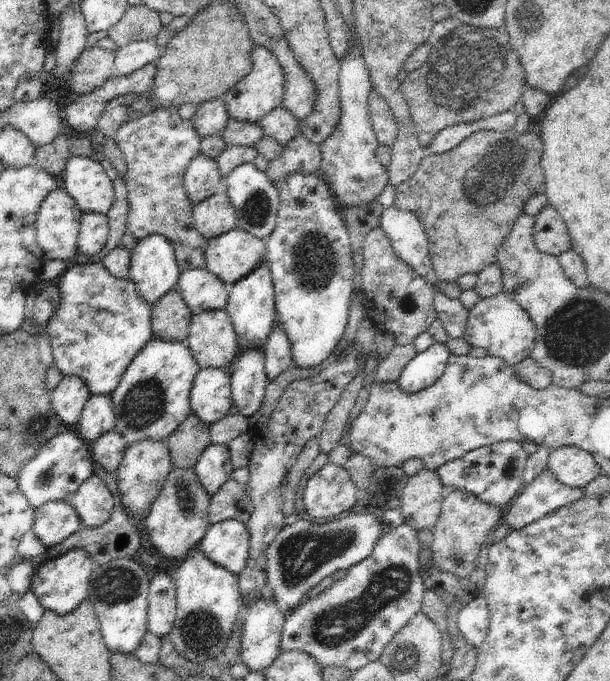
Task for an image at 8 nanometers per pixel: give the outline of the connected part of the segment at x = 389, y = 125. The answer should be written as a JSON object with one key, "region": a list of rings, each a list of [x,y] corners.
{"region":[[[372,89],[368,96],[370,122],[380,145],[392,146],[398,136],[398,123],[392,114],[391,108],[383,96],[376,89]]]}

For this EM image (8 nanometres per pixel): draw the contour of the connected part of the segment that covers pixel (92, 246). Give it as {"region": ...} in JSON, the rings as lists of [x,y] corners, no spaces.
{"region":[[[103,214],[82,215],[79,224],[78,250],[95,257],[104,246],[109,233],[109,218]]]}

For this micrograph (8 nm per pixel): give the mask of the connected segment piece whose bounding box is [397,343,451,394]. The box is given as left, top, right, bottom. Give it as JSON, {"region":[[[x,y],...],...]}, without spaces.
{"region":[[[434,343],[427,350],[417,353],[404,366],[397,380],[398,386],[408,394],[416,394],[428,388],[442,376],[450,354],[450,350],[444,343]]]}

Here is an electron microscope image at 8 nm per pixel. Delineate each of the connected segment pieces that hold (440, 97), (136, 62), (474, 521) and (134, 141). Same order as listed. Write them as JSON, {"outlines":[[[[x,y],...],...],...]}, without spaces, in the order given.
{"outlines":[[[[460,23],[456,30],[432,42],[433,51],[424,66],[399,83],[422,148],[430,146],[449,126],[513,110],[516,102],[522,100],[526,73],[516,50],[510,46],[506,29],[480,29]]],[[[155,41],[130,42],[124,48],[117,50],[112,74],[117,76],[128,76],[146,64],[159,60],[162,50]]],[[[455,490],[445,494],[438,520],[433,527],[432,560],[444,572],[469,579],[474,574],[480,549],[491,531],[501,523],[505,510],[484,504],[476,496]]],[[[175,106],[164,108],[159,108],[158,110],[150,111],[148,114],[142,115],[141,117],[134,117],[132,119],[123,119],[122,128],[120,128],[120,132],[116,134],[116,138],[114,138],[116,144],[119,146],[126,163],[126,174],[123,177],[126,188],[128,190],[128,198],[129,198],[129,211],[127,216],[127,232],[133,234],[134,240],[140,242],[140,240],[144,240],[144,238],[148,238],[148,236],[152,236],[152,234],[160,234],[160,236],[164,236],[164,238],[168,238],[168,242],[172,244],[172,248],[174,248],[174,254],[176,255],[176,262],[178,263],[178,268],[180,268],[180,272],[188,272],[188,270],[196,270],[197,268],[205,268],[206,269],[206,256],[204,256],[204,252],[206,252],[207,240],[194,228],[193,225],[193,208],[190,206],[192,202],[188,200],[188,194],[186,194],[186,189],[183,185],[183,178],[185,172],[187,171],[188,166],[196,156],[198,156],[200,146],[201,146],[201,138],[198,136],[198,132],[196,132],[196,128],[194,128],[194,121],[185,121],[180,118],[178,114],[178,109]]]]}

